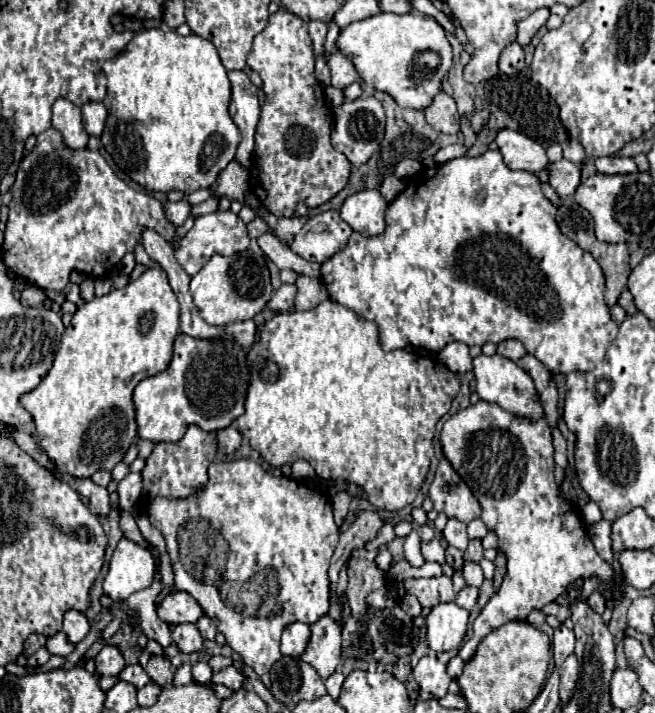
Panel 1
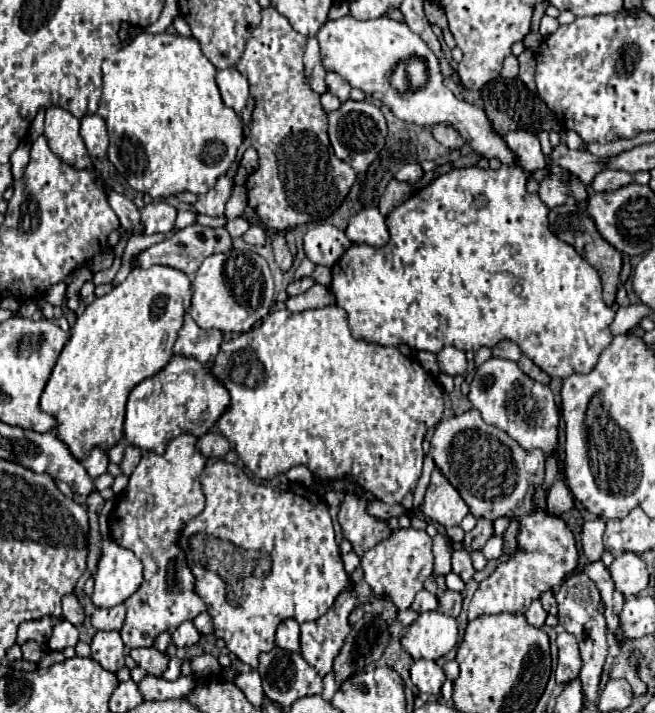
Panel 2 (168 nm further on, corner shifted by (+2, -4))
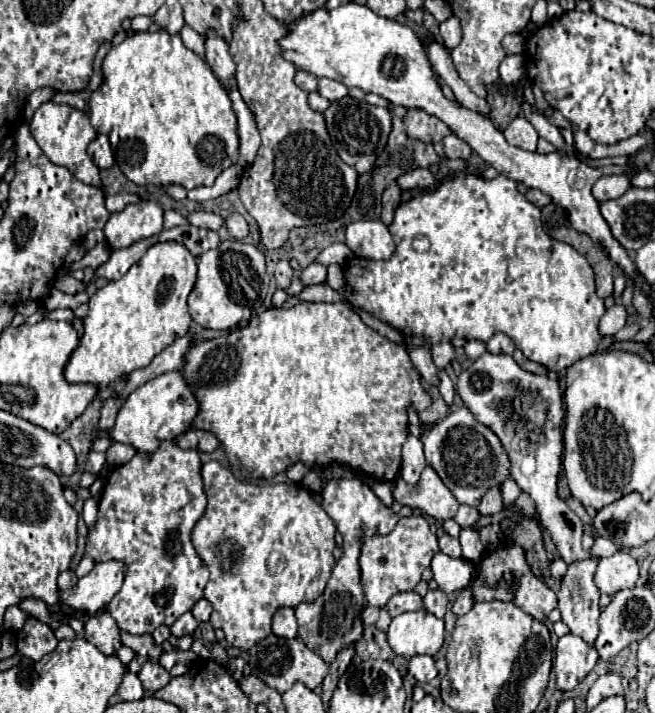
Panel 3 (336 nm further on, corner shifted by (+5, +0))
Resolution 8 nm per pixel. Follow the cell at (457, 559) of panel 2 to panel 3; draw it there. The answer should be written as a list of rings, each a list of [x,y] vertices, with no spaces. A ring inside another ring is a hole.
[[[447,532],[439,536],[439,548],[441,548],[441,552],[443,552],[443,554],[447,554],[447,556],[455,556],[455,558],[459,558],[459,556],[461,556],[459,540],[457,540],[457,538],[453,538],[453,536],[449,536]]]

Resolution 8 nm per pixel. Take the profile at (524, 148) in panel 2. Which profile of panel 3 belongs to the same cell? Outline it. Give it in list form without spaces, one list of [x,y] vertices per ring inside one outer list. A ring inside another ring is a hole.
[[[517,116],[507,128],[505,128],[505,138],[511,146],[517,146],[517,148],[523,148],[523,150],[531,150],[535,152],[537,148],[537,130],[521,116]]]

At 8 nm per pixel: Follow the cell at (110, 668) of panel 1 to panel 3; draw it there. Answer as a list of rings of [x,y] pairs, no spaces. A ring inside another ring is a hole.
[[[101,612],[99,616],[93,616],[85,622],[85,638],[107,656],[115,654],[121,646],[119,626],[115,620],[111,620],[109,612]]]

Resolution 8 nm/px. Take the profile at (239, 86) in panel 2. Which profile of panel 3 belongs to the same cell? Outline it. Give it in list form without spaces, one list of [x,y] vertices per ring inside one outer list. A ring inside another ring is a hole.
[[[207,30],[205,34],[205,60],[211,66],[213,74],[221,80],[221,84],[225,88],[231,88],[235,76],[235,62],[231,60],[227,42],[215,30]]]

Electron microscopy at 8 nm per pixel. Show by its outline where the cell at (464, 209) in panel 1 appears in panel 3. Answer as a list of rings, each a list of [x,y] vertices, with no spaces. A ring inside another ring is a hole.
[[[503,174],[495,180],[455,176],[445,180],[435,192],[401,204],[391,224],[391,236],[397,250],[389,260],[375,262],[355,256],[343,264],[347,276],[345,298],[403,334],[417,334],[429,344],[437,344],[455,336],[487,342],[495,332],[503,332],[513,338],[529,360],[543,364],[547,370],[565,370],[597,350],[601,340],[597,324],[605,314],[605,306],[595,294],[591,266],[573,246],[545,234],[539,208]],[[419,234],[429,238],[427,252],[413,248],[413,238]]]

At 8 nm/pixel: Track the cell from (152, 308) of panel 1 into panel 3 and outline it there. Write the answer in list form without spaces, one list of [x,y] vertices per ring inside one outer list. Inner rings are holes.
[[[169,240],[149,246],[123,278],[109,282],[91,296],[89,314],[83,320],[85,332],[65,368],[67,380],[71,384],[91,382],[105,390],[119,376],[149,366],[161,350],[177,340],[177,334],[187,334],[191,316],[185,300],[195,278],[197,258],[183,244]]]

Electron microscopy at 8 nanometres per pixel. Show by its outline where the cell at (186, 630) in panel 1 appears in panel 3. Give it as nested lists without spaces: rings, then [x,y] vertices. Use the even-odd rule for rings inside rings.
[[[185,612],[183,616],[179,616],[177,620],[175,620],[175,624],[171,626],[171,634],[173,636],[185,636],[185,634],[193,634],[195,632],[195,628],[197,628],[197,620],[193,618],[193,614],[191,612]]]

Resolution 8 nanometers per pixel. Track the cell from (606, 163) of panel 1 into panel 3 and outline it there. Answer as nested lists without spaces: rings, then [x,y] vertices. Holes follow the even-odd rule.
[[[603,176],[593,186],[593,196],[597,202],[607,202],[619,198],[631,188],[629,176]]]

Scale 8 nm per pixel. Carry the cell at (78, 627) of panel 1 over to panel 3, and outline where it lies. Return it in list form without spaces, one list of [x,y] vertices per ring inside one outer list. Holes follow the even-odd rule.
[[[65,570],[57,576],[57,584],[61,590],[67,590],[67,588],[73,588],[77,584],[77,576],[73,570]]]

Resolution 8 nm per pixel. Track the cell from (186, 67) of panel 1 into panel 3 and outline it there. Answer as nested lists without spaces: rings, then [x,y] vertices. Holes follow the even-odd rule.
[[[139,32],[133,36],[127,36],[121,44],[113,46],[105,60],[103,60],[103,84],[89,96],[89,114],[91,114],[91,124],[99,134],[105,134],[111,142],[113,154],[115,154],[115,162],[117,166],[123,170],[123,174],[139,184],[139,186],[167,186],[167,184],[181,184],[187,190],[195,188],[195,186],[213,186],[215,178],[229,168],[231,164],[237,162],[239,158],[239,140],[237,140],[237,128],[235,128],[235,112],[231,108],[231,98],[227,94],[227,90],[223,88],[223,84],[215,78],[215,74],[211,72],[211,68],[205,64],[203,58],[199,58],[195,52],[191,52],[189,48],[185,48],[183,40],[179,34],[175,36],[167,36],[167,32]]]

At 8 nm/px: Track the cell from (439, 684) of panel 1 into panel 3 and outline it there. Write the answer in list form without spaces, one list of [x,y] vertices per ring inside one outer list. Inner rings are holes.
[[[413,656],[409,660],[409,674],[417,678],[417,682],[429,682],[437,676],[435,660],[431,656]]]

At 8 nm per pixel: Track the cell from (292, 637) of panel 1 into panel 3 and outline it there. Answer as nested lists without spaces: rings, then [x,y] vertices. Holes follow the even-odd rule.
[[[279,608],[273,616],[273,634],[283,638],[295,638],[297,636],[297,620],[293,608]]]

